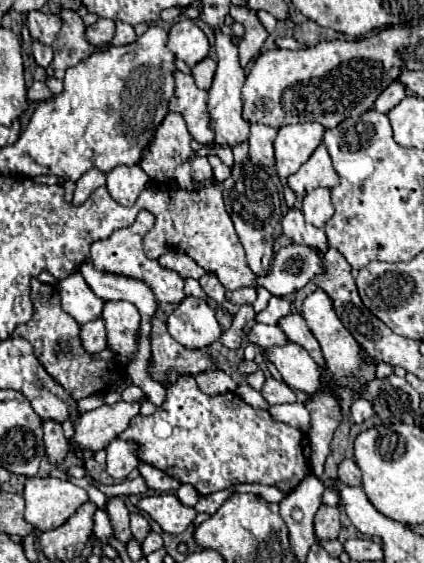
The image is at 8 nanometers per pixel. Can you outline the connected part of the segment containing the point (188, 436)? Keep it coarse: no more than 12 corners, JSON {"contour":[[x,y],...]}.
{"contour":[[195,378],[121,438],[209,496],[241,482],[291,492],[305,432]]}

